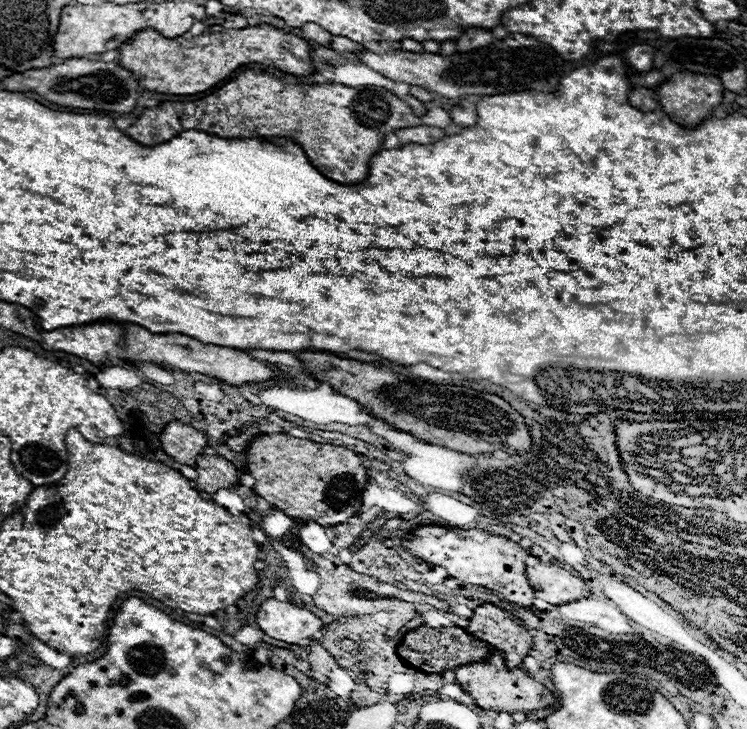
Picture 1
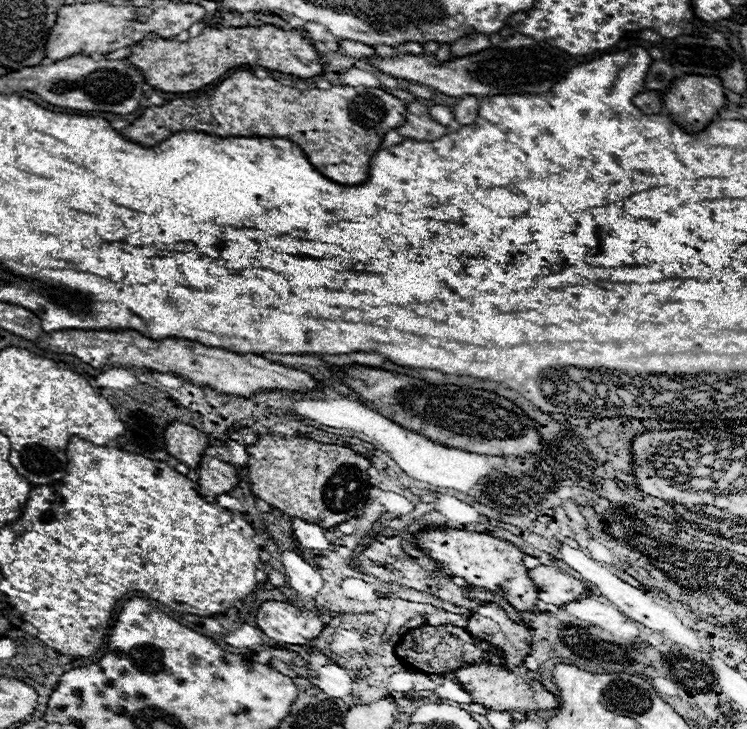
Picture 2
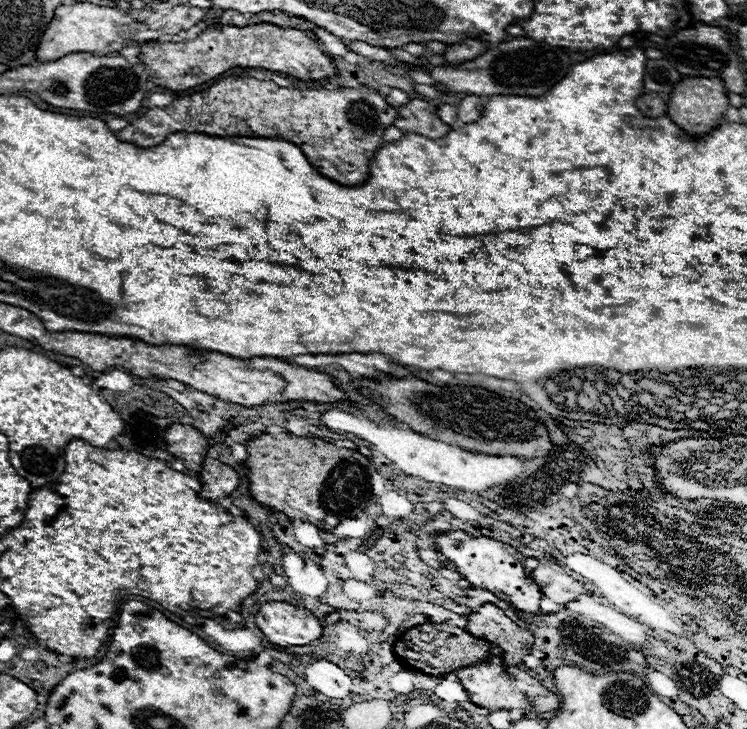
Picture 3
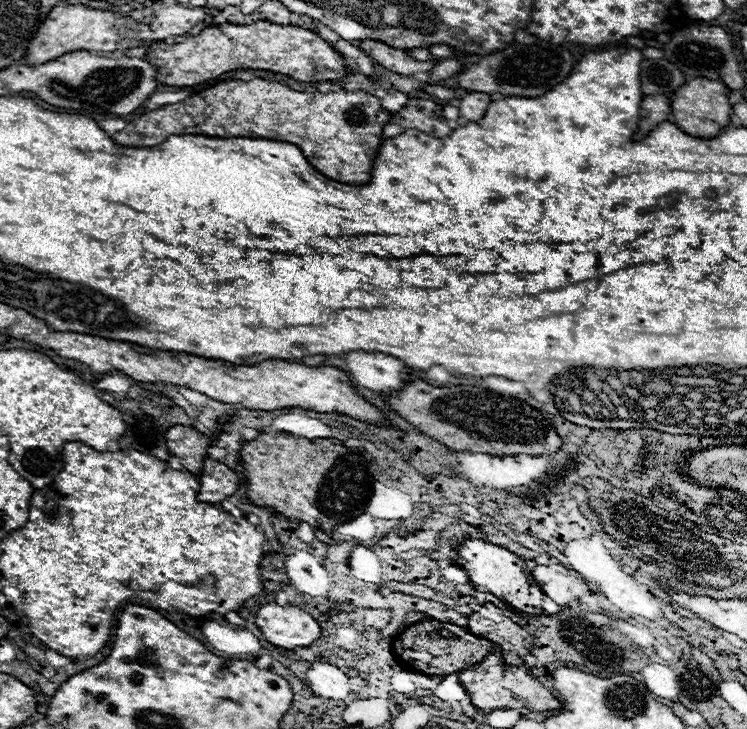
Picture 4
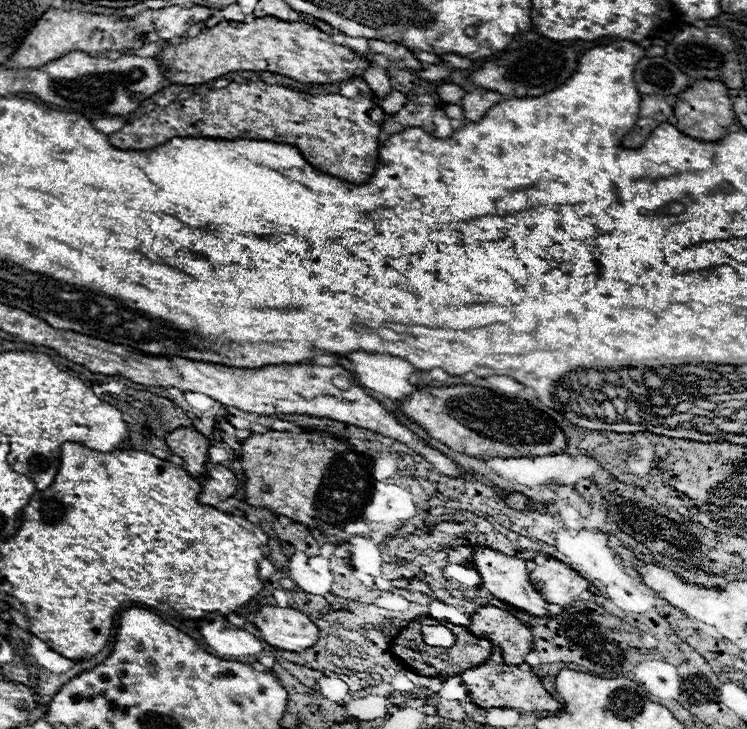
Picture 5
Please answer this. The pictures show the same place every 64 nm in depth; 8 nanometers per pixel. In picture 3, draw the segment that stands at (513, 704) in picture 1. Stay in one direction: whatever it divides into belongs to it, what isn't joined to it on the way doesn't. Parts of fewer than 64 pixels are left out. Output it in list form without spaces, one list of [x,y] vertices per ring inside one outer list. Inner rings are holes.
[[[500,658],[496,662],[478,664],[478,666],[466,666],[456,672],[460,684],[468,692],[470,700],[476,706],[488,708],[488,710],[530,710],[530,712],[550,712],[560,708],[560,700],[556,694],[548,692],[538,680],[530,678],[522,668],[514,666],[508,668]]]

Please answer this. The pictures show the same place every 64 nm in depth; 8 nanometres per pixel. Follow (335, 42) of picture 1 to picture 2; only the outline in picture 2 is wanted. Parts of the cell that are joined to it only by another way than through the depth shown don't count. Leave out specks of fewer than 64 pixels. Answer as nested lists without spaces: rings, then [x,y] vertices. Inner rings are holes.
[[[338,40],[338,44],[340,44],[340,50],[342,50],[344,54],[352,56],[352,58],[368,58],[368,56],[374,56],[374,54],[376,54],[370,46],[366,46],[366,44],[356,44],[356,42],[352,42],[352,40]]]

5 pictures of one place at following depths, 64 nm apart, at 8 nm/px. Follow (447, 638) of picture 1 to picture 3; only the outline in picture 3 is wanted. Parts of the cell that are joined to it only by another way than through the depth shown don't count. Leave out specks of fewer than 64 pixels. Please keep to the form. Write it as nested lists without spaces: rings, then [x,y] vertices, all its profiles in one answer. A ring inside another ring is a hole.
[[[430,622],[406,630],[394,644],[394,652],[404,664],[416,668],[418,672],[430,674],[430,676],[442,676],[448,672],[456,672],[464,666],[476,666],[488,658],[490,650],[492,650],[492,644],[488,640],[474,638],[464,628],[450,626],[450,624],[430,624]]]

